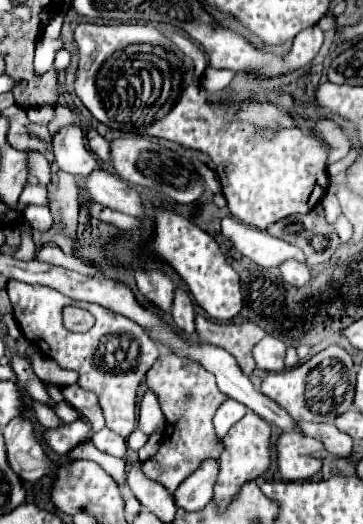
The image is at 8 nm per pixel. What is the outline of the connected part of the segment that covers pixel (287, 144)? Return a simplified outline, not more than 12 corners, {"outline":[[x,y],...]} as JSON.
{"outline":[[145,22],[75,28],[105,126],[215,162],[243,224],[307,214],[327,148],[273,104],[215,106]]}

